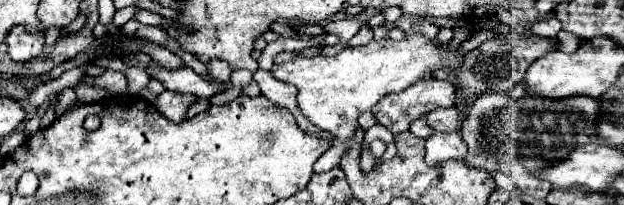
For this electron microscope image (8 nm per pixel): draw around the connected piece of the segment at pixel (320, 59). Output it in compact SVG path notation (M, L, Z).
M406 33L406 37L402 41L392 41L390 37L380 39L380 41L370 41L368 45L362 47L348 47L342 53L334 55L334 57L326 57L326 55L318 55L318 57L304 57L302 53L296 53L296 57L288 63L276 65L272 67L272 73L276 79L284 81L284 83L292 83L298 87L298 105L304 113L304 117L314 123L316 127L328 131L334 135L334 144L330 150L326 151L314 164L314 173L330 171L332 167L338 166L340 157L348 145L348 141L352 141L354 133L356 133L356 119L362 111L370 111L380 99L384 99L386 95L400 93L404 89L408 89L410 85L414 85L416 81L422 81L428 75L442 71L458 71L462 67L462 59L464 53L460 53L460 49L448 49L448 43L438 43L436 39L426 39L420 33Z

